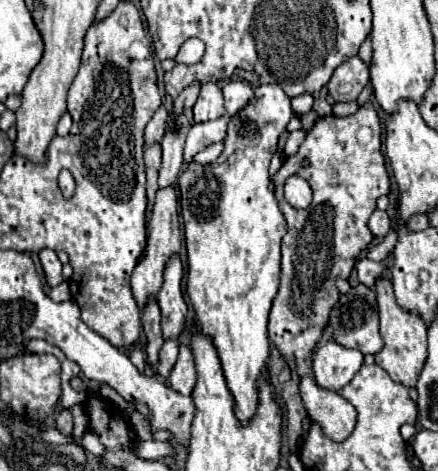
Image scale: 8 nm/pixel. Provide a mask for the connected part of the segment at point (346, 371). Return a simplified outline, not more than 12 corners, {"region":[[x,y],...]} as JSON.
{"region":[[335,340],[313,356],[315,382],[333,392],[347,386],[363,354]]}

